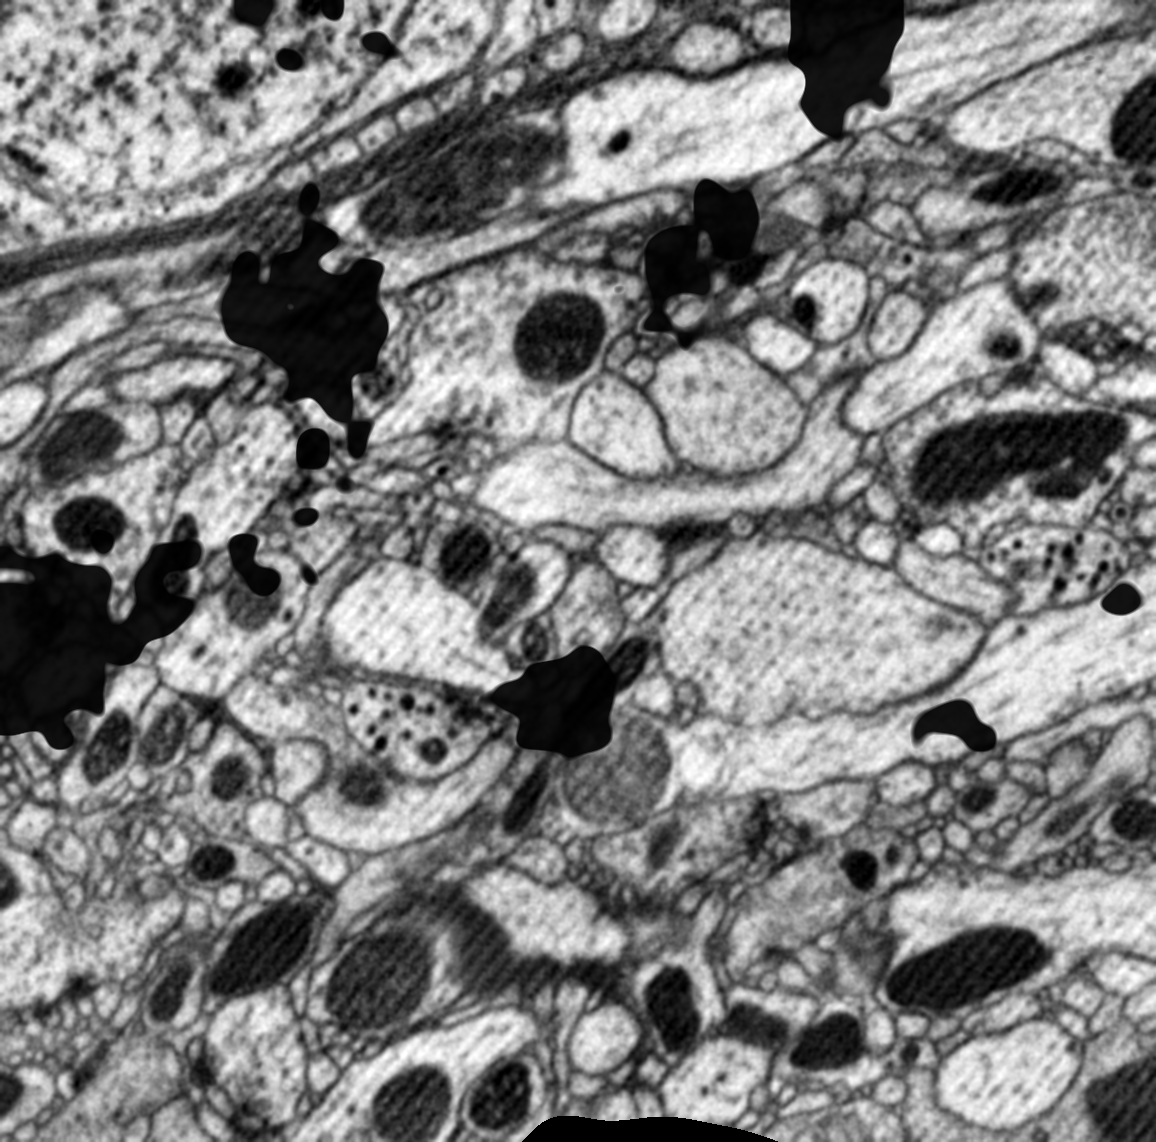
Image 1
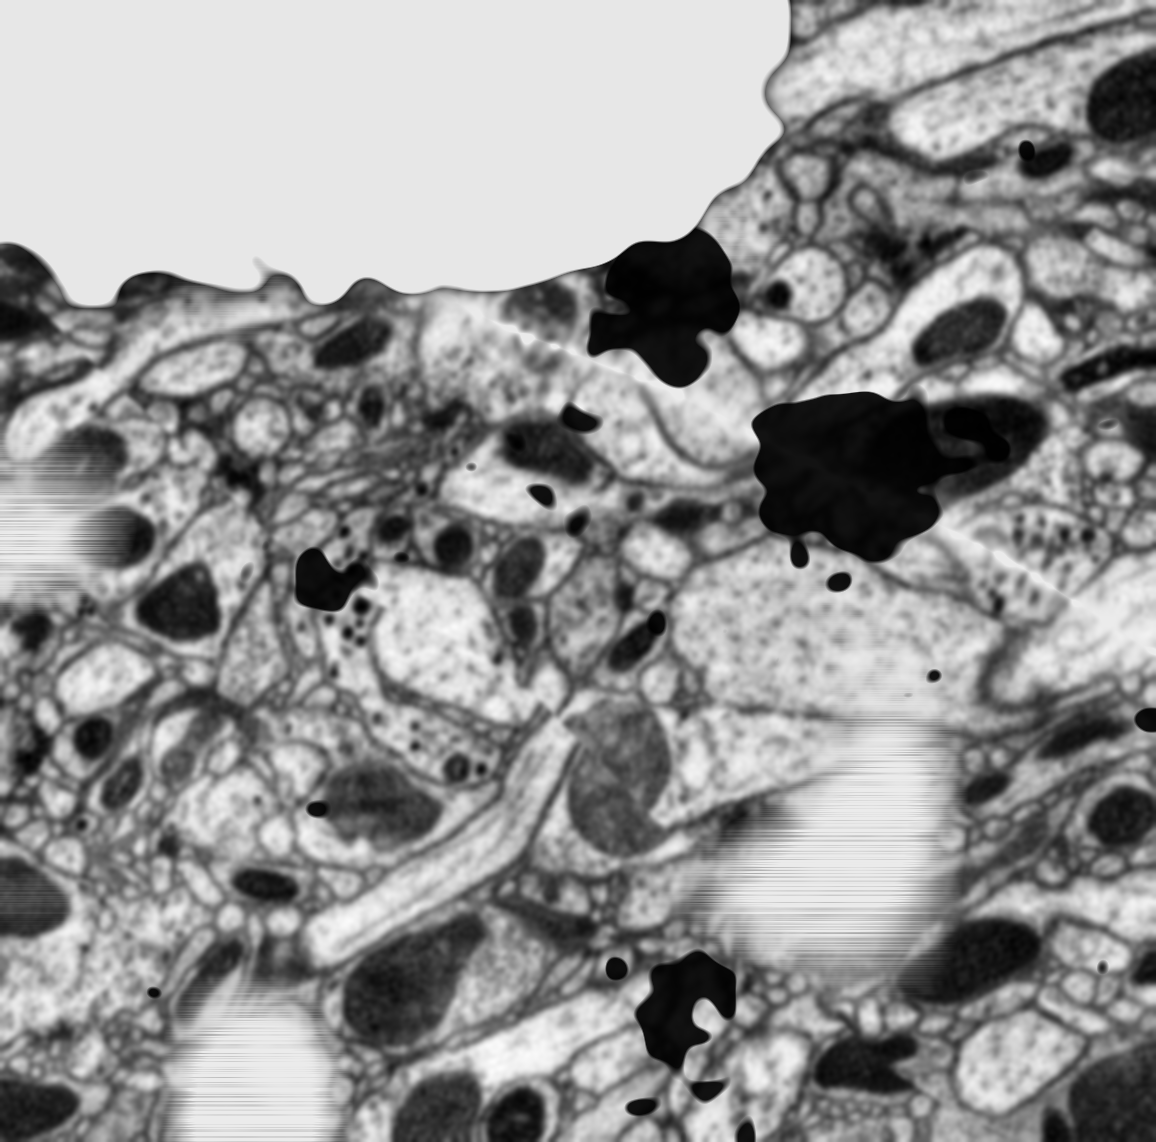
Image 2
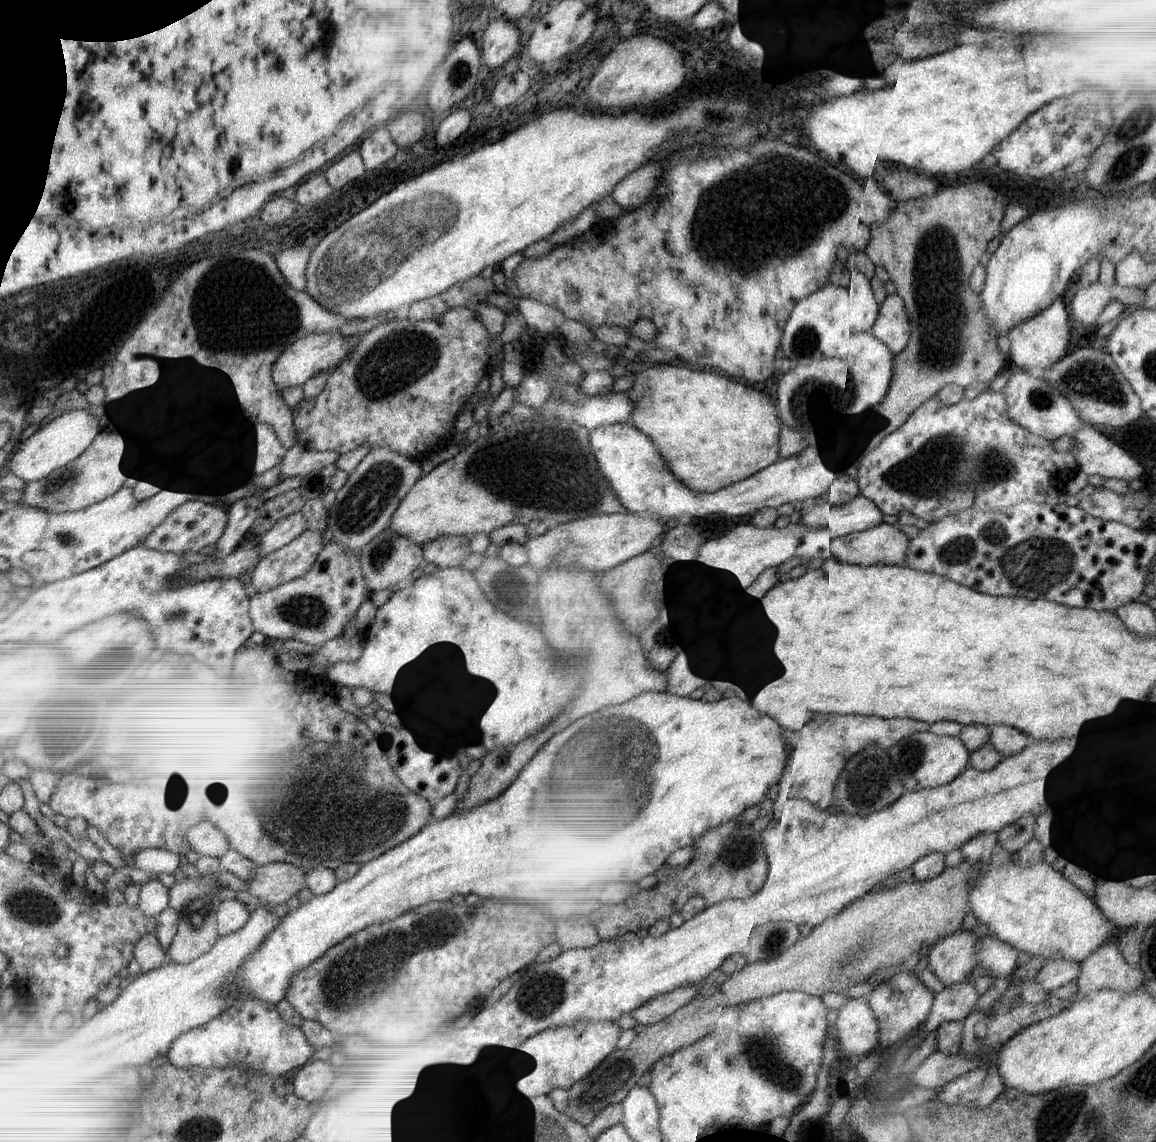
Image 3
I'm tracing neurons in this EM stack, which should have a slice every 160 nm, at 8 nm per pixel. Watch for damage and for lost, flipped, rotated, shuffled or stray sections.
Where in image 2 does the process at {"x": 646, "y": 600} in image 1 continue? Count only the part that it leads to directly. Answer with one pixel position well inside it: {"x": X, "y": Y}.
{"x": 647, "y": 594}

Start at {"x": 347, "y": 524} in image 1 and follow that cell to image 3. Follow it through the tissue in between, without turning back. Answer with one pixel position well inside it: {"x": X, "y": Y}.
{"x": 292, "y": 561}

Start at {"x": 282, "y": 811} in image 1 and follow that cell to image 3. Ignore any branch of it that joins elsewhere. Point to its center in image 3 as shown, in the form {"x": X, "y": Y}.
{"x": 207, "y": 839}

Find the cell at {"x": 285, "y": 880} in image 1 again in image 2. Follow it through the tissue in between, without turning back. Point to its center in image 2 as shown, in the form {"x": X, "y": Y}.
{"x": 282, "y": 924}

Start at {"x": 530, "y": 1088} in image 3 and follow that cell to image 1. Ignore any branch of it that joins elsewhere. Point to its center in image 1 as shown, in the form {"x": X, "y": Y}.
{"x": 600, "y": 1042}

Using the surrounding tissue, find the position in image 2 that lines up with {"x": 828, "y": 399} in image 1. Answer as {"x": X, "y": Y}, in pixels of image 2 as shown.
{"x": 806, "y": 384}

